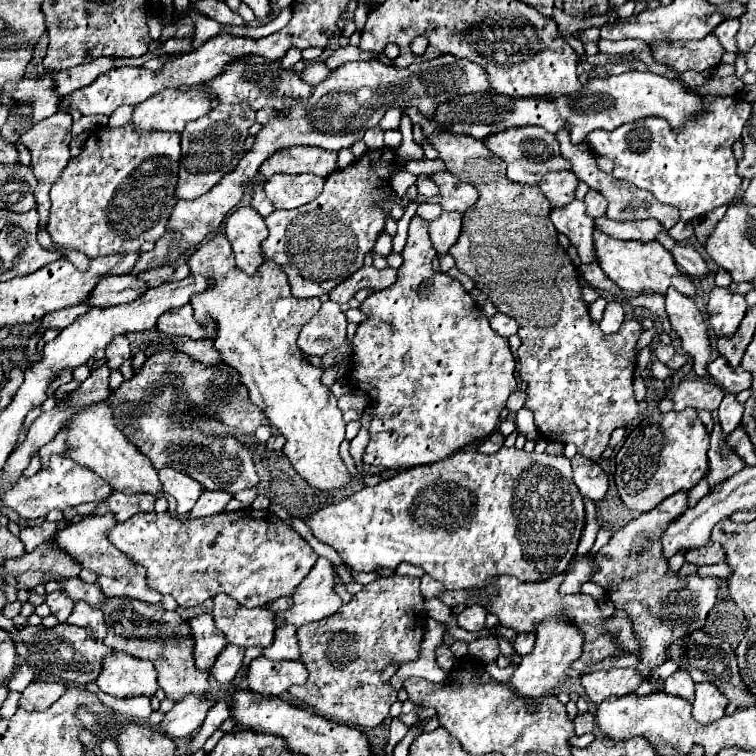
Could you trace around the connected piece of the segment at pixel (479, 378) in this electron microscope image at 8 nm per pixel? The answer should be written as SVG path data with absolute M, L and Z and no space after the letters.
M414 216L410 222L410 230L408 230L408 244L402 252L404 264L400 266L400 274L398 280L380 292L370 294L368 300L362 302L362 312L368 314L368 320L362 322L356 330L354 342L352 342L352 360L354 360L354 370L348 372L348 382L366 392L370 396L370 412L372 412L372 420L370 420L370 442L364 450L364 462L378 466L382 470L408 470L408 468L416 468L416 466L426 466L426 464L434 464L438 460L444 460L448 456L452 456L454 452L462 450L468 444L476 444L482 442L484 438L488 438L500 424L500 410L504 410L506 406L506 398L516 392L516 378L514 378L514 356L510 352L510 344L508 338L504 336L496 336L496 332L492 332L490 322L486 316L482 316L480 308L474 304L474 300L470 298L470 294L464 290L464 286L457 280L454 280L447 273L436 273L432 270L432 260L436 258L436 250L432 248L430 236L428 236L428 222L420 216Z

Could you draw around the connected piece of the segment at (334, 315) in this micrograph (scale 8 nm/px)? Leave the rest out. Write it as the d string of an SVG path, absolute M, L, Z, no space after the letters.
M324 302L316 316L302 328L297 345L308 356L324 356L338 348L346 338L346 314L336 302Z

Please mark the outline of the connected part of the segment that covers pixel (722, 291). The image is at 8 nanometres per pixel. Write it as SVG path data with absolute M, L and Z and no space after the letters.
M714 288L710 292L708 300L708 316L710 326L716 332L716 336L732 336L736 328L740 326L740 320L746 312L746 300L742 294L734 294L730 288Z

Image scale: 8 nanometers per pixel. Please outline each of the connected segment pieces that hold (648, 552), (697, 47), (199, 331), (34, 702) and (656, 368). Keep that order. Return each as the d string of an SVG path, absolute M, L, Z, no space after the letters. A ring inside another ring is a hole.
M676 492L654 510L628 522L594 558L598 572L592 574L592 582L600 584L615 608L626 612L630 618L634 636L640 640L640 664L636 666L636 672L640 670L652 684L652 692L660 692L664 686L664 680L652 678L652 670L668 660L668 644L688 636L688 632L702 630L720 592L720 578L700 574L668 574L668 560L660 556L660 532L664 532L664 524L672 524L672 520L688 508L686 496L686 492ZM612 584L616 584L616 588L612 588ZM608 588L612 588L612 592L608 592Z
M708 34L704 40L688 40L684 44L680 42L652 42L652 58L660 64L666 64L674 68L676 72L702 72L712 70L720 64L720 58L724 54L722 44L716 40L714 34Z
M186 304L182 308L174 308L168 310L164 316L160 316L156 328L152 330L156 336L164 336L164 338L176 338L176 336L188 336L192 340L198 338L214 338L216 334L216 324L212 324L212 320L208 320L206 328L202 324L198 324L198 320L192 314L192 306Z
M32 682L22 692L18 706L24 708L26 712L48 710L64 692L66 692L66 686L58 684L58 682Z
M652 360L652 364L650 364L650 378L652 380L666 380L670 374L672 374L672 370L666 364L662 364L660 360Z

